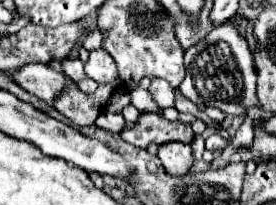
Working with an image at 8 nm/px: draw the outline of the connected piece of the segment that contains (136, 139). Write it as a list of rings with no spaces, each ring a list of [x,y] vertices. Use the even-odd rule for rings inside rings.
[[[150,113],[142,115],[134,127],[126,127],[120,137],[136,147],[146,149],[150,143],[162,145],[166,141],[182,141],[182,143],[192,143],[194,133],[190,123],[182,121],[168,121],[164,115]]]

